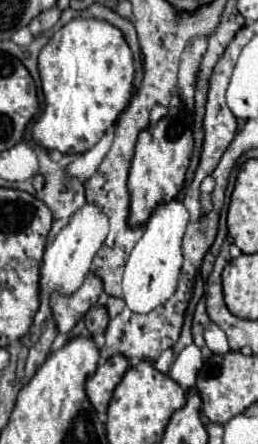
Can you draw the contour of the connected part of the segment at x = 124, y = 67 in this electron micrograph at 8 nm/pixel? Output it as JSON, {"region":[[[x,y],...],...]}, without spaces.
{"region":[[[72,19],[60,27],[38,57],[46,107],[32,127],[32,137],[46,149],[80,155],[92,149],[128,105],[134,79],[132,51],[124,33],[102,19]]]}

